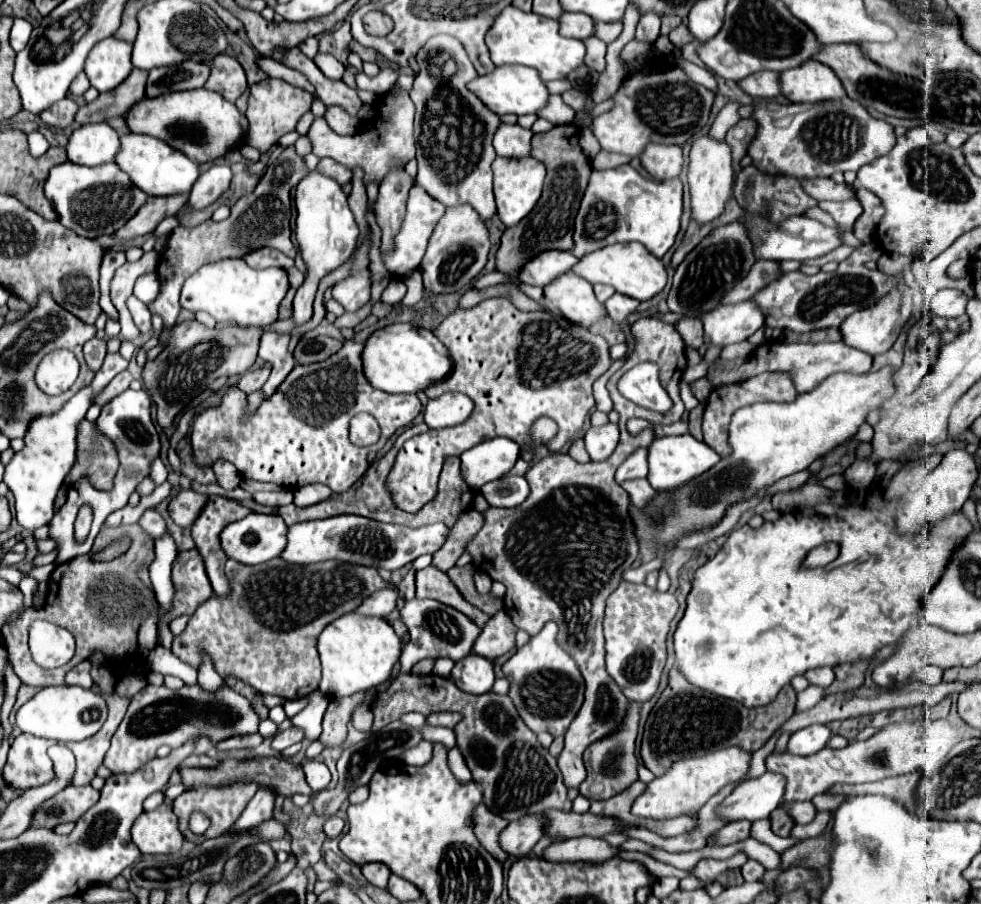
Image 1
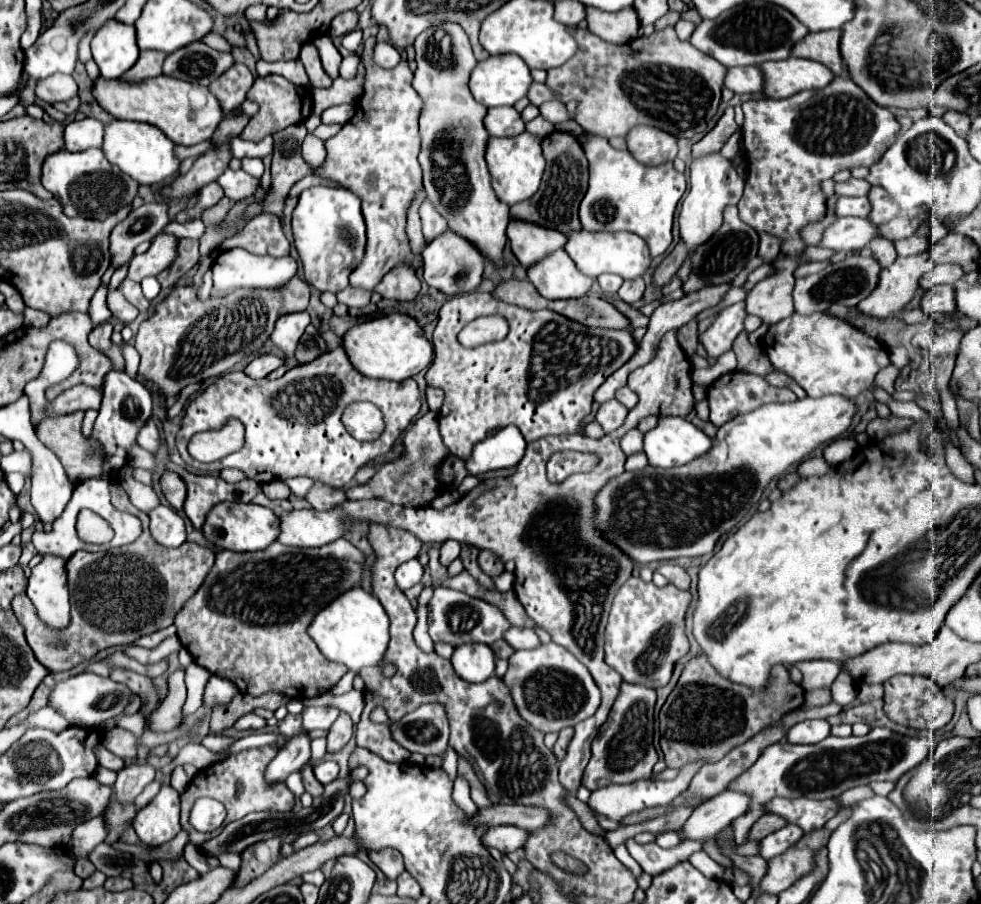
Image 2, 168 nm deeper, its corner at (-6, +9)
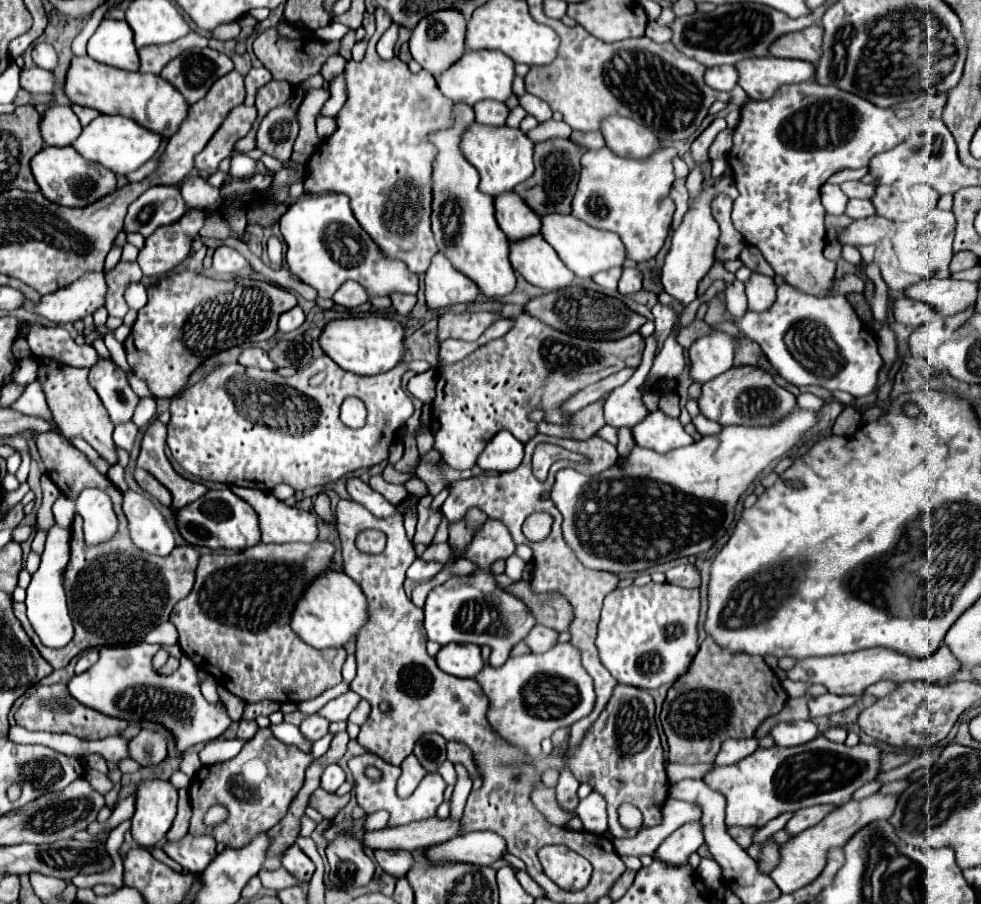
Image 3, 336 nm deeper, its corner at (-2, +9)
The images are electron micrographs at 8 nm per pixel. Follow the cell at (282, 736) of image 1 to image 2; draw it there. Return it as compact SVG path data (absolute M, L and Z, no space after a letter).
M306 707L302 713L302 723L306 731L314 729L330 729L332 723L338 719L340 709L336 707Z

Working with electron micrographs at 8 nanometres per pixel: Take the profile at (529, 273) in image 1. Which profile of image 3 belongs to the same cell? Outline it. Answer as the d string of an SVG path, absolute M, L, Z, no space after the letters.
M514 191L494 197L494 207L496 221L506 233L508 241L522 241L540 233L540 217L528 205L524 205L524 201Z

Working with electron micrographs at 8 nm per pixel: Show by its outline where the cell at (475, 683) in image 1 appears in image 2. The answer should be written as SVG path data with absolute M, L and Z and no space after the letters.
M470 643L470 645L458 645L452 653L450 663L458 677L470 683L480 683L492 677L496 667L496 657L488 645Z

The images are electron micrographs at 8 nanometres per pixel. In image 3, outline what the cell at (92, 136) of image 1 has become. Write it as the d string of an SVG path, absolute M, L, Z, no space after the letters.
M52 105L42 119L42 137L46 145L68 147L80 137L82 125L70 107Z

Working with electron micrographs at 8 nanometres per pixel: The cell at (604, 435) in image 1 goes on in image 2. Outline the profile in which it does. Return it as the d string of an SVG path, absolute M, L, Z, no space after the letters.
M610 399L610 401L606 401L606 403L600 405L596 419L602 425L602 429L606 433L610 433L610 431L618 429L624 423L626 415L628 415L628 409L618 399Z

